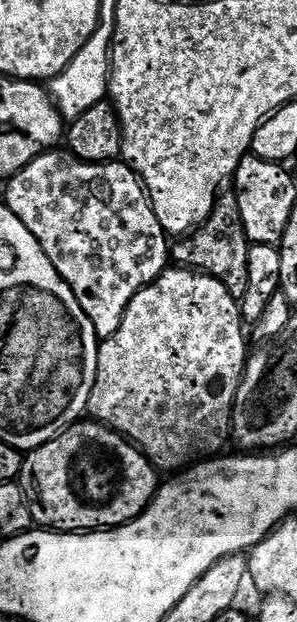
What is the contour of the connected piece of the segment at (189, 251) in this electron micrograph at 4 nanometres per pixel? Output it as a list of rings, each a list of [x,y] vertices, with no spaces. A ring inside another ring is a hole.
[[[222,194],[218,196],[207,222],[172,245],[171,260],[174,265],[201,272],[215,278],[215,282],[223,282],[223,286],[227,286],[229,293],[240,302],[243,294],[247,294],[247,254],[250,247],[236,195]]]

